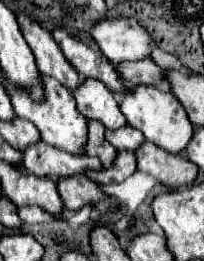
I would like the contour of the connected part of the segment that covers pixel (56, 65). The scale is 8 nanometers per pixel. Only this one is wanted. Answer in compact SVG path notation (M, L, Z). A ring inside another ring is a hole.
M19 16L17 20L19 20L21 32L35 56L35 64L37 64L39 72L43 76L55 78L59 84L63 84L69 90L79 88L83 84L83 76L79 76L75 72L75 68L65 60L61 48L53 40L53 36L47 30L43 30L37 22L33 22L31 18Z

